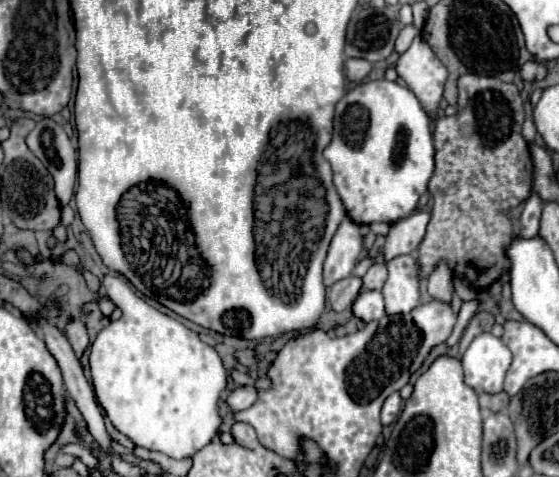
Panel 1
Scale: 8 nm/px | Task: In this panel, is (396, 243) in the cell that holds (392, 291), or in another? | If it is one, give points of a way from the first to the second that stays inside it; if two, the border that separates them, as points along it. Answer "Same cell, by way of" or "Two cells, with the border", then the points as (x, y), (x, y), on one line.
Two cells, with the border (386, 262), (391, 261), (391, 259), (394, 259), (395, 257), (400, 257), (401, 255), (415, 255)

